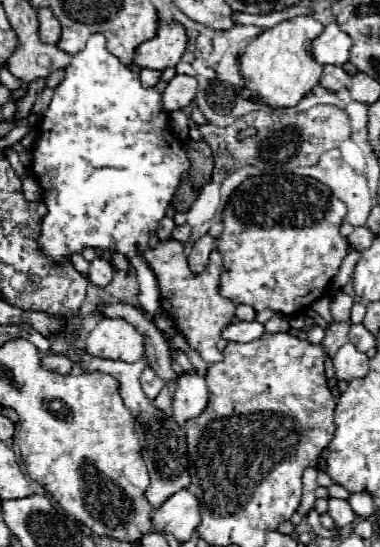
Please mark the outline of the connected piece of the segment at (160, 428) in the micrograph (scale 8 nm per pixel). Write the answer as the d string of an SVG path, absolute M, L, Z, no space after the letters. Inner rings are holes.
M71 351L69 357L83 365L87 371L101 371L101 373L111 373L119 385L121 385L121 395L125 405L131 409L131 413L137 419L137 433L139 433L139 441L141 441L141 455L145 459L145 465L149 469L151 475L151 485L145 491L147 501L153 507L159 507L165 499L169 499L173 493L177 493L179 489L189 487L189 473L187 473L187 443L185 443L185 431L177 425L177 421L173 417L163 415L157 407L151 405L151 401L147 399L147 395L143 393L143 389L139 387L139 377L141 371L147 367L145 359L139 359L137 363L123 363L123 361L109 361L109 359L99 359L99 357L89 357L85 351Z

